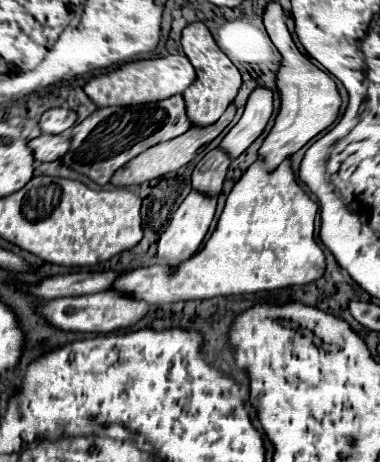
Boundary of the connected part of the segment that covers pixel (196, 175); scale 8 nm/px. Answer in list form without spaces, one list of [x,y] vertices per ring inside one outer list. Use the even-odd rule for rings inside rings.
[[[214,148],[210,150],[194,168],[192,172],[192,186],[200,194],[208,194],[210,198],[216,198],[222,190],[222,182],[226,178],[226,170],[230,166],[230,158]]]

